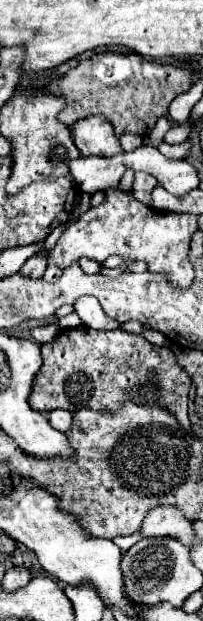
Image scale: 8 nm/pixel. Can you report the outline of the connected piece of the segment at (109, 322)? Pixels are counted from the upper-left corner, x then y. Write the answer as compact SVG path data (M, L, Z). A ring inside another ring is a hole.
M88 295L80 297L74 303L74 311L78 312L78 316L90 326L90 328L98 328L98 330L112 330L112 328L120 328L120 324L112 318L108 318L103 311L98 299Z

